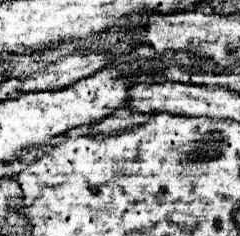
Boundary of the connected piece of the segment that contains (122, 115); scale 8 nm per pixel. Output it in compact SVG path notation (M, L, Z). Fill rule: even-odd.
M120 108L116 112L112 112L108 118L104 118L102 122L96 122L96 124L88 126L88 134L106 134L110 130L134 128L134 126L140 126L140 124L148 122L152 116L154 116L154 112L142 114L142 112L128 112L126 108Z

